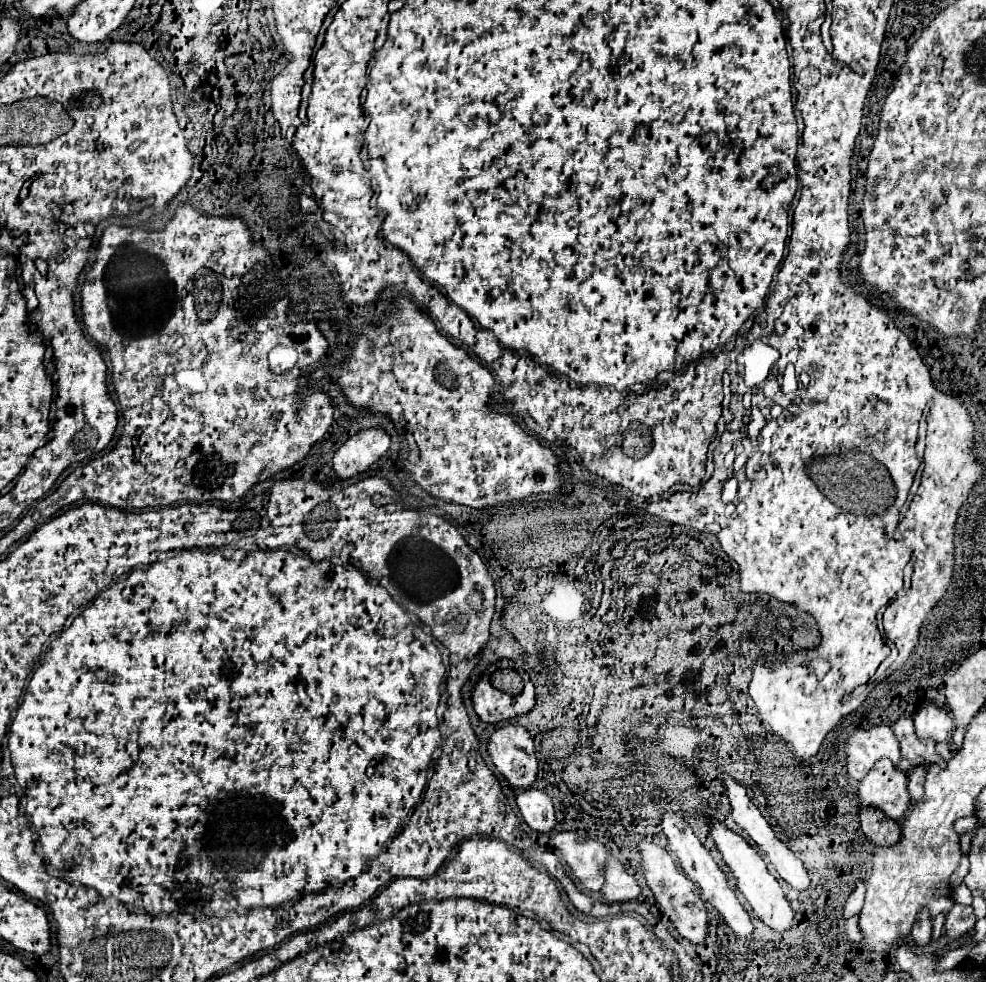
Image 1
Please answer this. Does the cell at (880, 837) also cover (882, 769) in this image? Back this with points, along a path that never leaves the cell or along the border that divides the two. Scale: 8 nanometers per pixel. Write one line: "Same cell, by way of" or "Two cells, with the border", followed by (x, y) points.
Two cells, with the border (859, 800), (862, 802), (862, 805), (877, 806), (889, 818), (900, 823)

